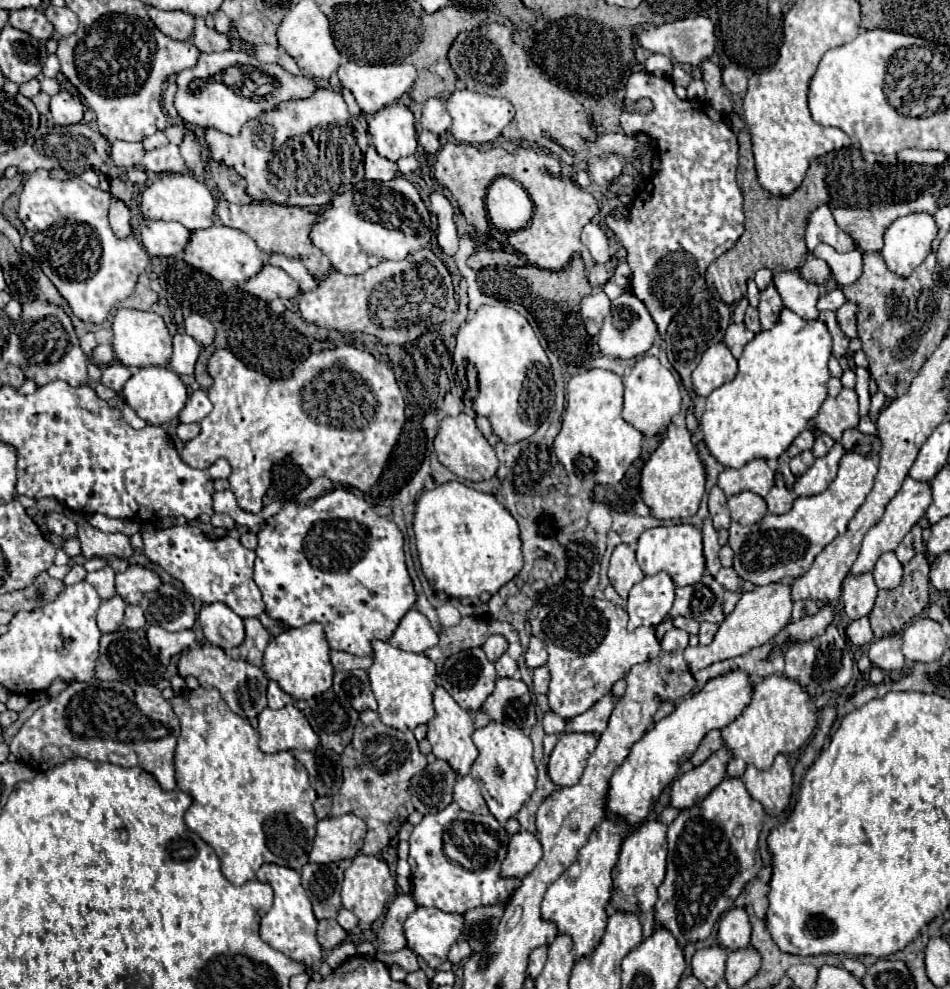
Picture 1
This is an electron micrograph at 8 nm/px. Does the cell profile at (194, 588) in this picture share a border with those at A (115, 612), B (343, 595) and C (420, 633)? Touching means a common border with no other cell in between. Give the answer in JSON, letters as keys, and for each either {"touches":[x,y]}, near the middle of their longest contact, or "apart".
{"A":"apart","B":{"touches":[255,582]},"C":"apart"}

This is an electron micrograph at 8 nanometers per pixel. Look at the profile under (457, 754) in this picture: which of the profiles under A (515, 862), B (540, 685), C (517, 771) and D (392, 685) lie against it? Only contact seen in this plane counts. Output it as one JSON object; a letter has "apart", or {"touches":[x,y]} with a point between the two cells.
{"A":"apart","B":"apart","C":{"touches":[477,750]},"D":{"touches":[433,705]}}

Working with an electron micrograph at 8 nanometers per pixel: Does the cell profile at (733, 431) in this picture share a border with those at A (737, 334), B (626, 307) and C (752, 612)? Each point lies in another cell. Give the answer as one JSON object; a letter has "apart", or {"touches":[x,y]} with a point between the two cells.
{"A":{"touches":[745,345]},"B":"apart","C":"apart"}

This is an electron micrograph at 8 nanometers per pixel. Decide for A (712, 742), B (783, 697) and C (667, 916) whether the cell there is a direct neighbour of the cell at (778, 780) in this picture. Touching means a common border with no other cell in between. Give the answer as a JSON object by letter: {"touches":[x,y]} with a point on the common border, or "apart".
{"A":"apart","B":{"touches":[766,768]},"C":{"touches":[753,798]}}

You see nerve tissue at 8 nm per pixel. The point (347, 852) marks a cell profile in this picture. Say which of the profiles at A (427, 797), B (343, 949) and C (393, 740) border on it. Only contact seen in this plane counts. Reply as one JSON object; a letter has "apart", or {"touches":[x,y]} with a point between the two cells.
{"A":"apart","B":"apart","C":{"touches":[353,814]}}

